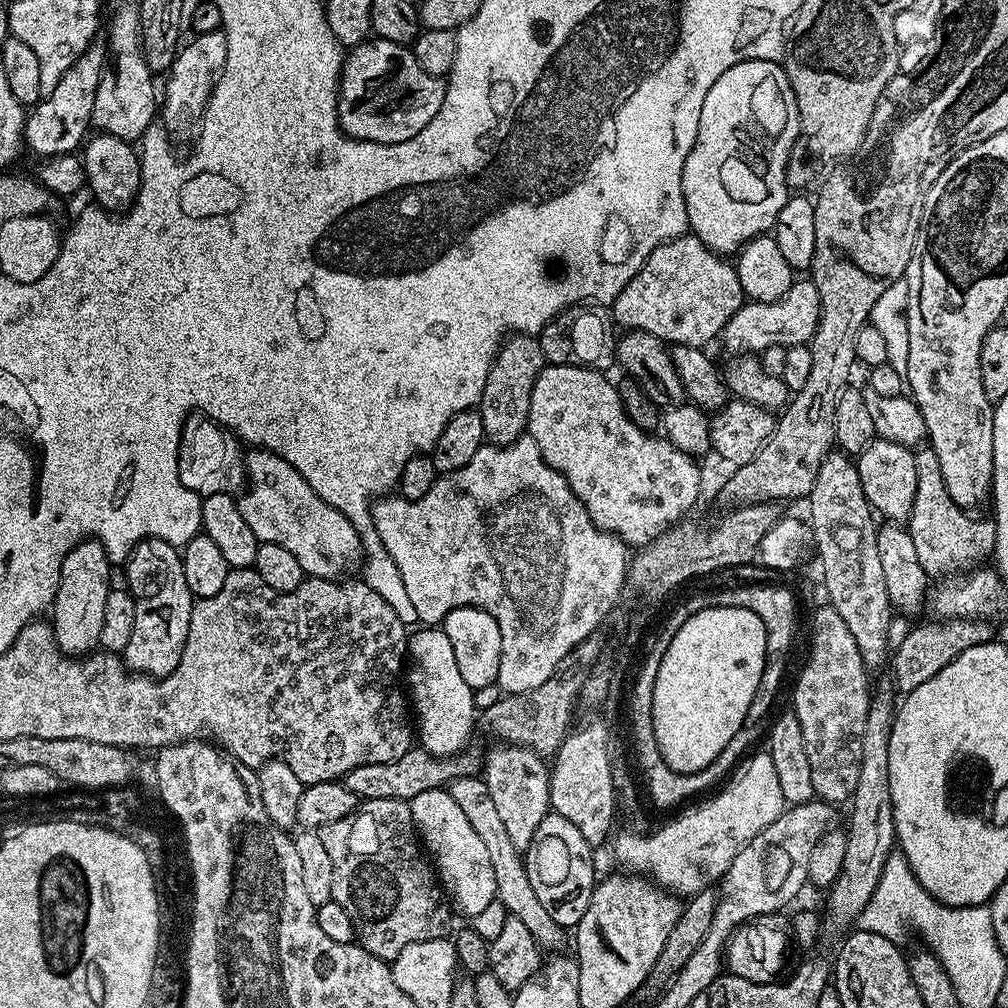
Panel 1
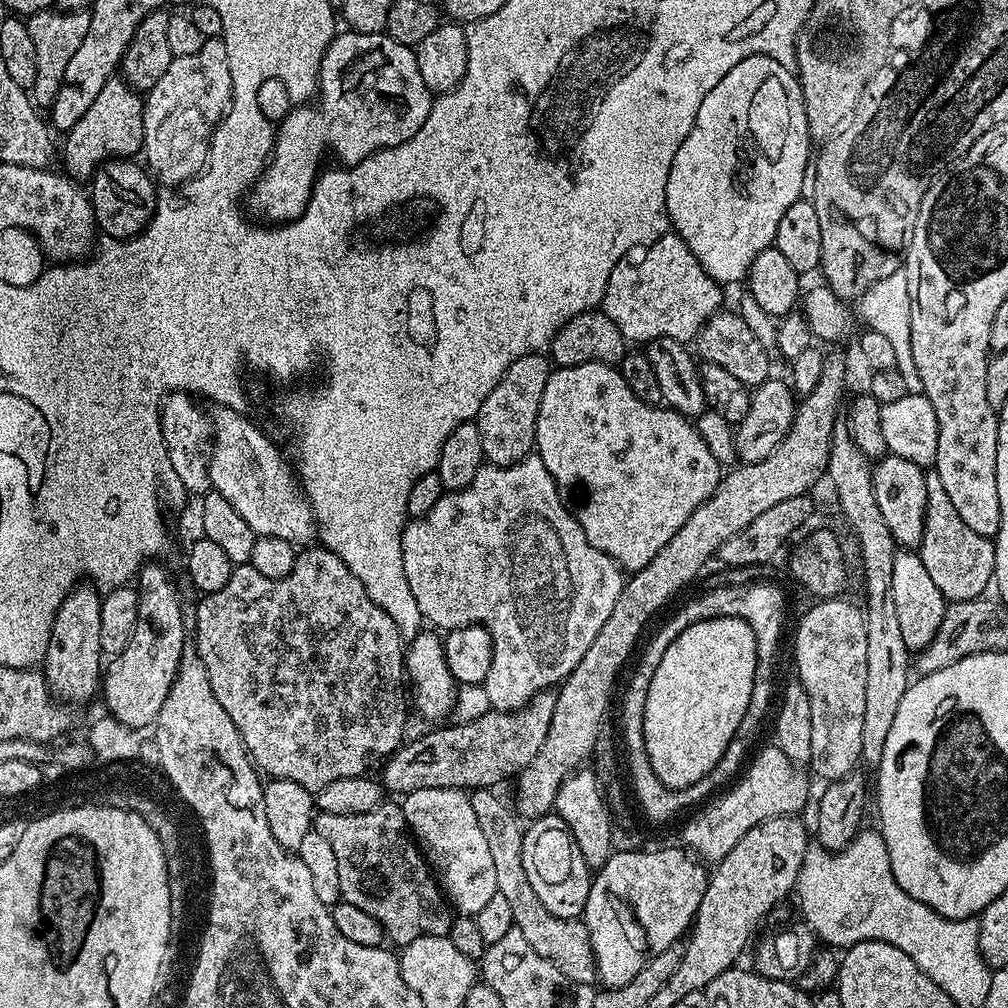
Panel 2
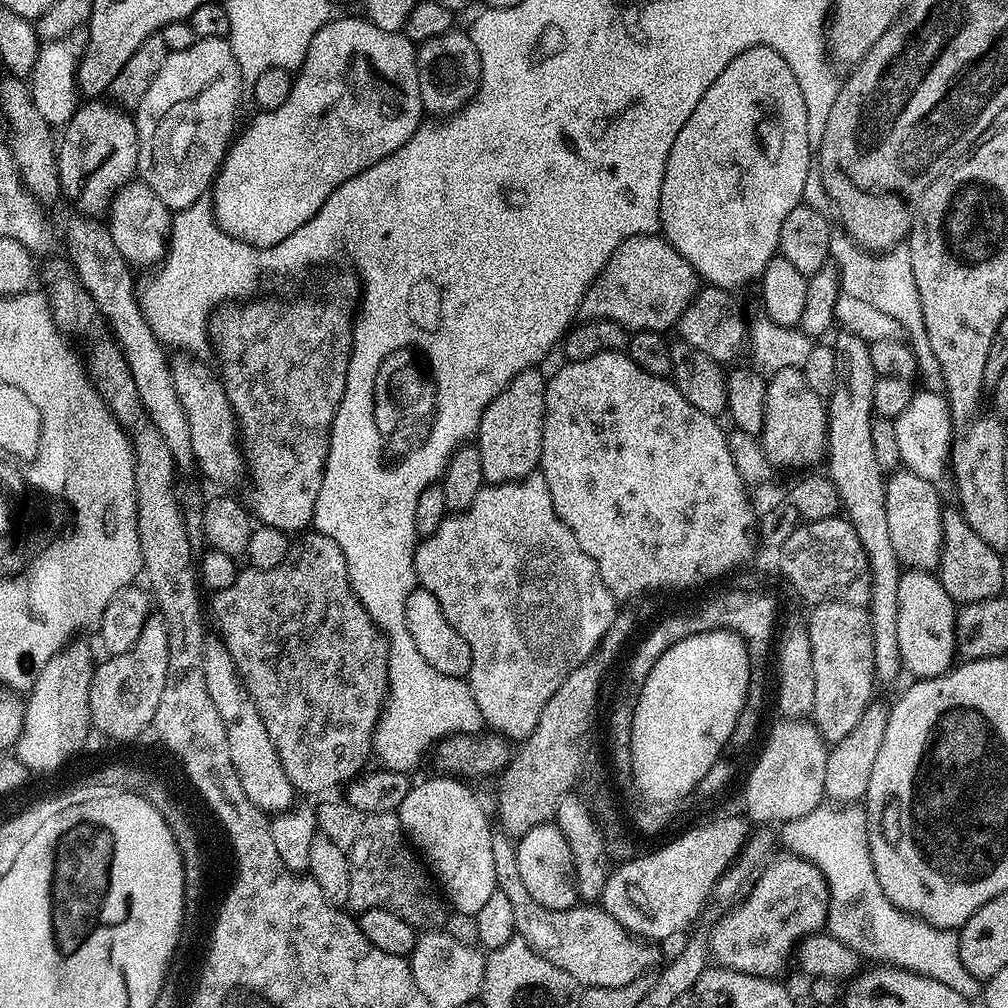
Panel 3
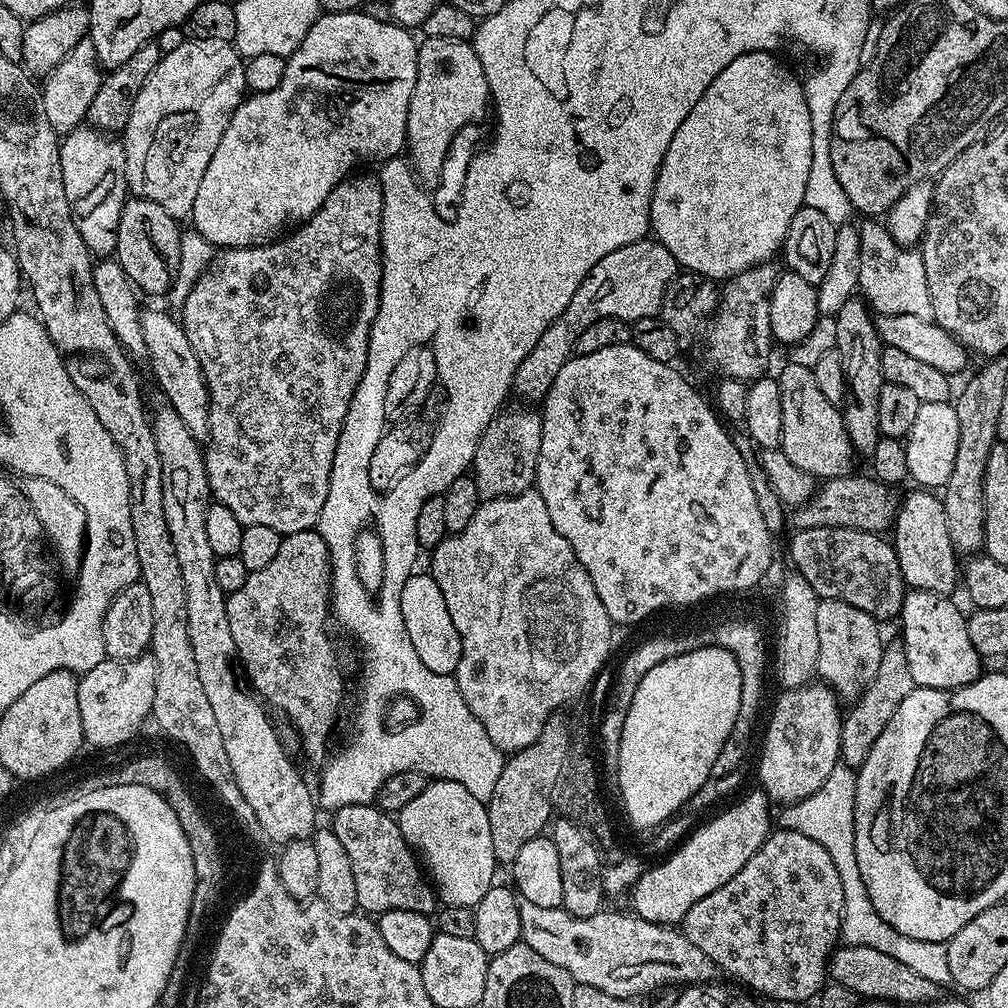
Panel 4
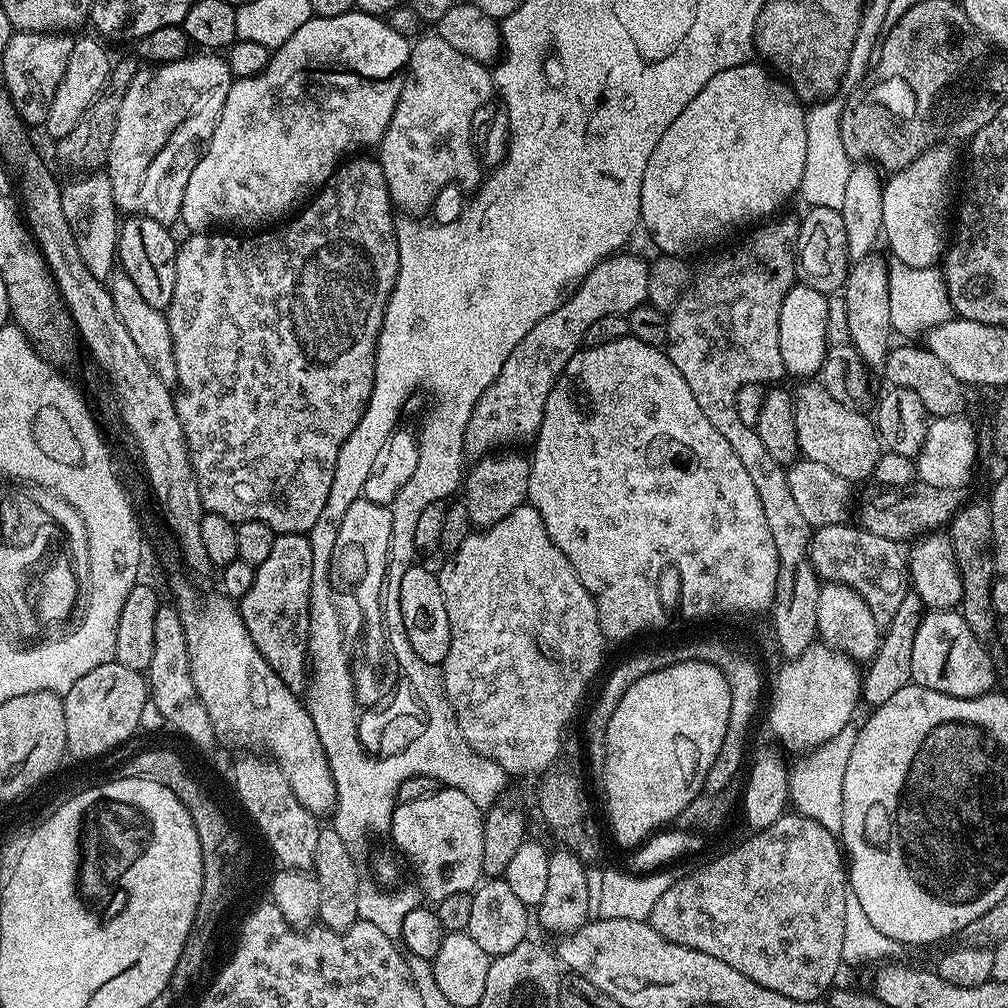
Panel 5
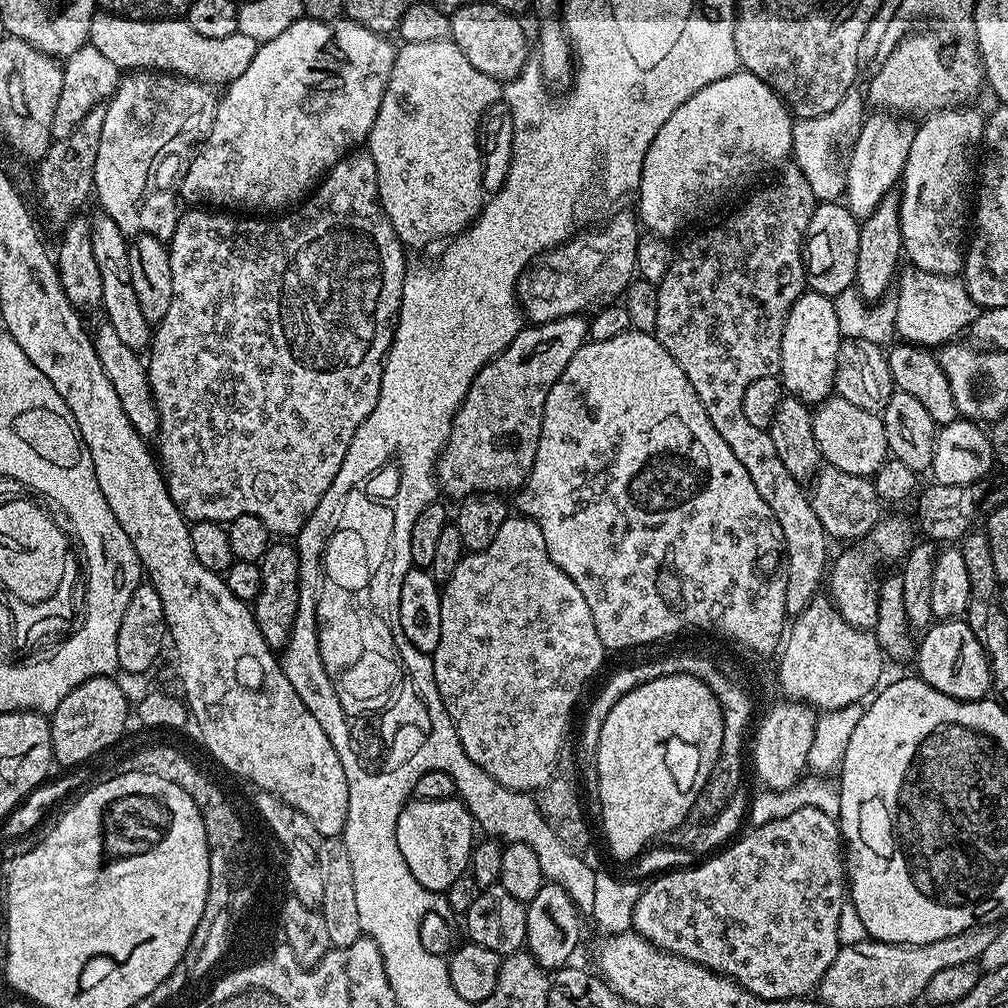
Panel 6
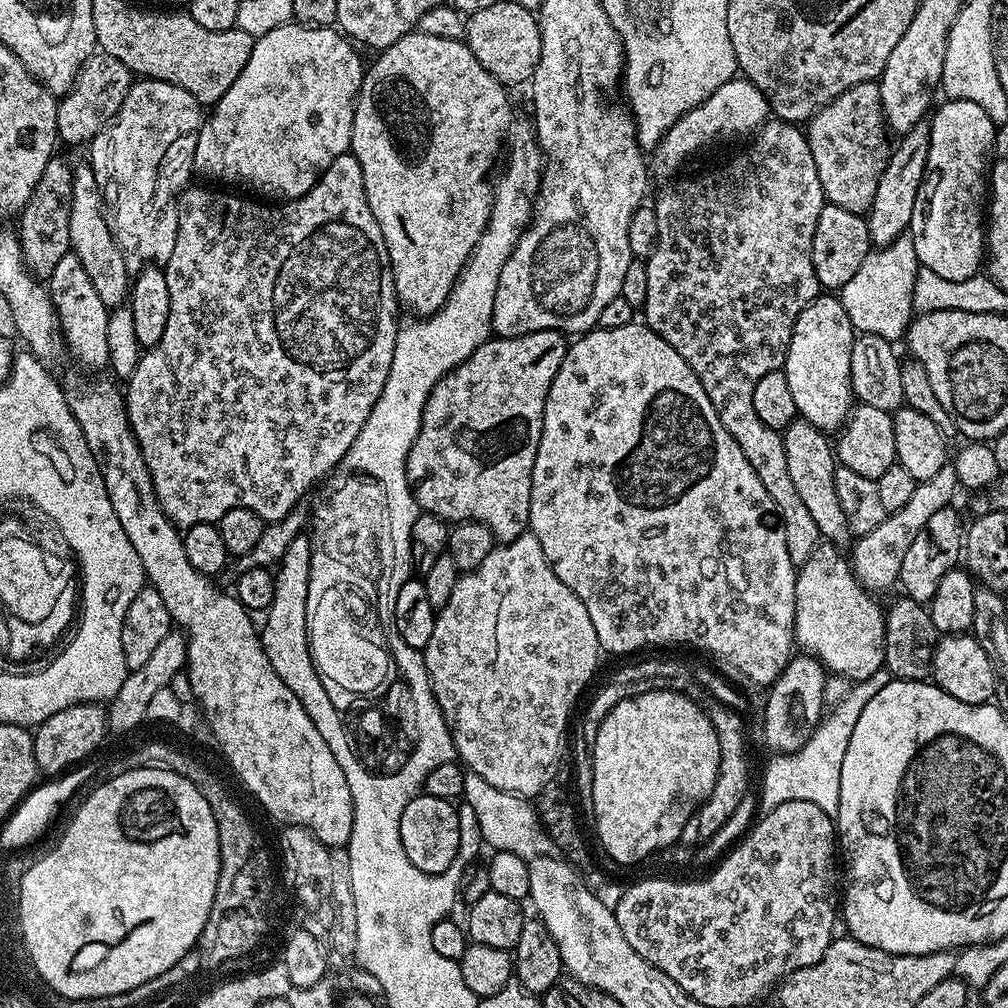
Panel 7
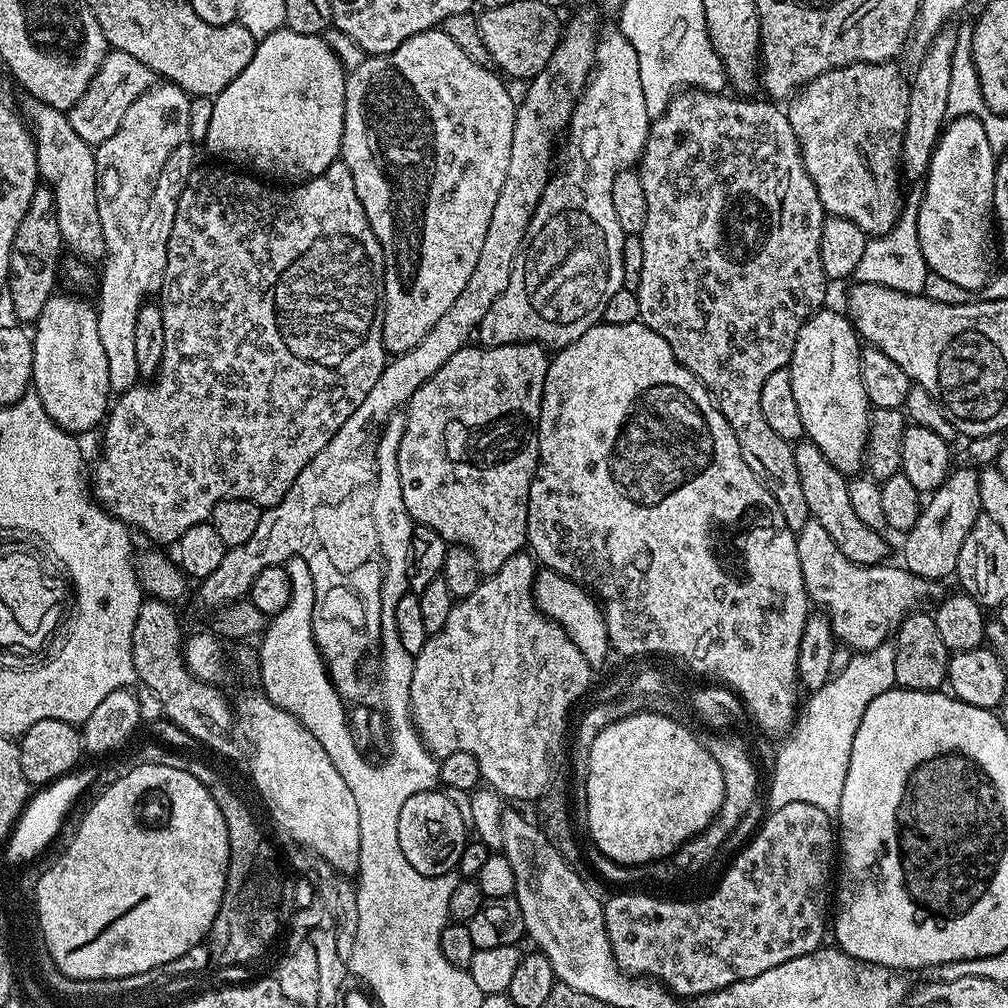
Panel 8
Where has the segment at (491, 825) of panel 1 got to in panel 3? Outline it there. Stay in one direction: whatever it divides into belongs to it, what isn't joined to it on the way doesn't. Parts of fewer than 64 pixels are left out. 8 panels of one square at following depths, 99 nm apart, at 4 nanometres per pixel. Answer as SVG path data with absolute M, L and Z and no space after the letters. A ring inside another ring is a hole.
M493 835L492 849L496 891L506 894L506 899L514 909L516 935L521 936L535 952L542 954L546 962L554 962L558 970L566 970L566 974L570 974L577 984L590 988L626 986L626 982L634 982L634 978L657 967L657 945L627 932L603 907L577 906L566 910L550 910L534 902L518 874L518 854L513 837Z

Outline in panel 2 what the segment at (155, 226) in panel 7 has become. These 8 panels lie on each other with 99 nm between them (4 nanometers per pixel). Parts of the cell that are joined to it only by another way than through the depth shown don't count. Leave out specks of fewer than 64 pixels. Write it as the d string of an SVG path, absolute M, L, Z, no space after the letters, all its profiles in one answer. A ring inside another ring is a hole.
M205 39L202 50L198 54L173 56L170 67L158 86L146 93L144 100L144 146L142 149L143 163L147 171L161 185L183 186L195 180L204 171L208 162L208 148L212 144L212 132L224 117L232 103L232 79L230 78L230 62L226 58L226 46L223 39Z

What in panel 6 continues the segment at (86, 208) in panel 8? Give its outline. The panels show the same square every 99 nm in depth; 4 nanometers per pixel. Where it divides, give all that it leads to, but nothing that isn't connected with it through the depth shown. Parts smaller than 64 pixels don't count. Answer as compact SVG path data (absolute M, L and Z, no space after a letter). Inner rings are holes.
M103 210L97 211L97 216L92 220L92 237L90 243L94 250L94 262L98 262L98 274L102 274L102 298L100 304L106 315L106 323L114 326L118 338L126 342L126 346L137 350L144 350L151 345L154 335L153 325L142 310L138 310L138 294L134 294L134 286L130 282L130 254L128 246L129 237Z

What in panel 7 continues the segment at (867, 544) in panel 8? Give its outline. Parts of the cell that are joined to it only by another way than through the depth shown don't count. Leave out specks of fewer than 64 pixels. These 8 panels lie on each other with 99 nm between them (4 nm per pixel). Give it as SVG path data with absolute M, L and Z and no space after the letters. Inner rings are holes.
M799 418L790 422L790 426L784 429L782 435L786 446L786 467L790 470L790 479L798 489L803 504L810 509L821 537L841 550L847 549L853 543L854 533L848 528L846 516L842 514L842 506L838 506L838 492L834 490L834 474L838 461L834 455L833 441L825 432L818 430L818 426Z

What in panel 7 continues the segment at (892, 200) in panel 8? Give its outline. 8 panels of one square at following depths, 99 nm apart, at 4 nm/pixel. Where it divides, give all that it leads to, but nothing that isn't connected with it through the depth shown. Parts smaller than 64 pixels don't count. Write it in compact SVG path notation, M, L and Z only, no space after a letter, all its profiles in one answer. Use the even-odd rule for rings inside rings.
M871 80L850 86L850 90L831 100L807 121L810 154L814 154L818 182L822 182L827 203L842 206L842 210L867 213L874 202L874 190L878 190L878 178L884 169L884 132L886 121L880 101L880 85Z

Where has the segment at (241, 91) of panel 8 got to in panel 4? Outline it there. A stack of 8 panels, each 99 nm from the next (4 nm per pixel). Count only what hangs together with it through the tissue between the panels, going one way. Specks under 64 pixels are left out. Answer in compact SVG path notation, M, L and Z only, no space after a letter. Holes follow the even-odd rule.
M364 10L324 12L317 16L306 38L302 38L298 50L294 50L291 56L285 59L282 82L278 82L278 86L274 86L274 90L269 92L249 95L232 111L232 117L226 126L226 134L222 134L222 142L218 142L218 150L214 150L210 166L206 166L206 174L202 174L202 183L198 185L198 194L194 198L190 217L191 227L198 234L202 234L202 238L206 238L208 244L218 250L255 248L258 244L267 244L277 239L285 230L295 229L310 219L322 206L322 202L326 202L330 190L334 190L334 186L338 186L355 169L352 168L355 164L364 164L367 160L383 162L401 155L408 134L410 98L414 94L414 82L418 74L418 40L412 37L415 35L409 29L384 20L379 20L376 16L367 16Z

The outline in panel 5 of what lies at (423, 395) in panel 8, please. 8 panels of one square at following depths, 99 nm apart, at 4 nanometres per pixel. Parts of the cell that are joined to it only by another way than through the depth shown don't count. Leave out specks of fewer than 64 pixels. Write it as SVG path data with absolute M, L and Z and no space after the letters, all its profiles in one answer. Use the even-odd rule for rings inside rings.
M613 254L595 264L575 285L571 295L510 350L510 358L506 358L492 385L484 389L468 419L464 451L469 457L483 458L497 450L511 449L508 448L511 444L524 444L527 440L529 443L540 431L546 398L554 382L562 374L566 362L580 351L586 330L590 330L598 318L629 314L648 300L649 261L624 255Z

